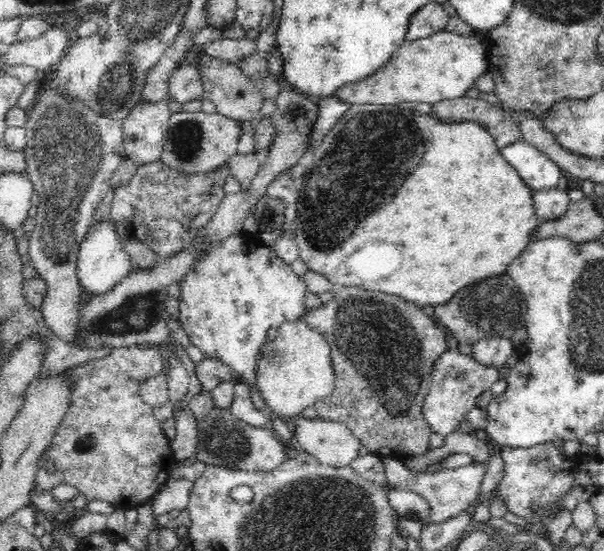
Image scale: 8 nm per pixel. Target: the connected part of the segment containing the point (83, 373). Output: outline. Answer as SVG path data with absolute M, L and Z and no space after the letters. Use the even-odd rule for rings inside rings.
M152 345L114 348L110 355L90 362L78 364L65 370L71 379L68 411L58 424L52 443L43 451L35 477L38 491L52 491L59 483L68 483L86 496L88 502L104 501L116 508L137 509L140 504L150 501L170 478L170 469L178 463L170 447L170 439L162 432L160 422L139 394L140 384L149 377L160 374L164 365L160 347ZM94 437L96 445L86 452L78 452L80 441Z

